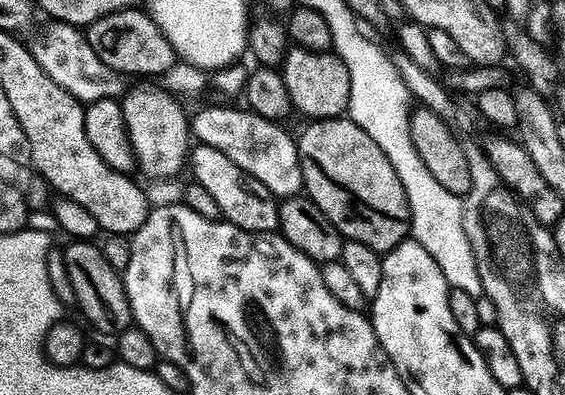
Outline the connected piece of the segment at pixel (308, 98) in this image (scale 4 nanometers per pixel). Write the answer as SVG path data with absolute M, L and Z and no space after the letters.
M289 46L284 53L282 74L293 108L309 115L309 120L335 119L347 112L352 78L346 65L332 51L311 51L305 47Z

